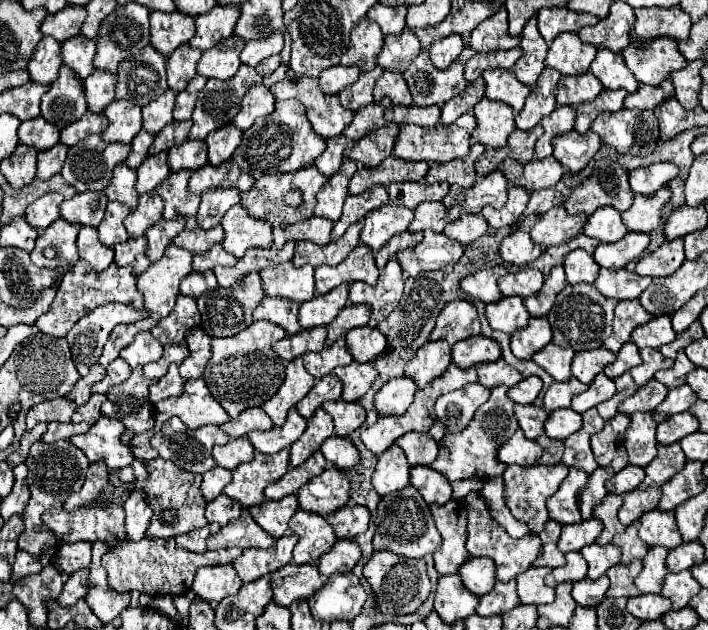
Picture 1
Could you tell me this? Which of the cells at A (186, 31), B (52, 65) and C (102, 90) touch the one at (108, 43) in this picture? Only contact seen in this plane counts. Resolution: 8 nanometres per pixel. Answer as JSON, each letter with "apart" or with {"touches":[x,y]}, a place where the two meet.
{"A":{"touches":[149,28]},"B":"apart","C":{"touches":[105,71]}}

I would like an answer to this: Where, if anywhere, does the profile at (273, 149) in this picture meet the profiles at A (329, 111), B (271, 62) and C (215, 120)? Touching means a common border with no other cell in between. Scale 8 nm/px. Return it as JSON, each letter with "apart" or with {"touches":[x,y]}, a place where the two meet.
{"A":{"touches":[305,114]},"B":"apart","C":"apart"}

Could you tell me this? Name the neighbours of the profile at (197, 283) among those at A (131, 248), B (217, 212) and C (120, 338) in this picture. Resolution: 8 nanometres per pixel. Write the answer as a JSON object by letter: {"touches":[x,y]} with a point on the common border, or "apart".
{"A":"apart","B":"apart","C":"apart"}

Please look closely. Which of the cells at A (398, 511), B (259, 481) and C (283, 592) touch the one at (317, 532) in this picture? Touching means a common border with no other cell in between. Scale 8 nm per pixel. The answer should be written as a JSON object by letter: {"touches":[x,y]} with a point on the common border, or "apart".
{"A":"apart","B":"apart","C":{"touches":[303,563]}}

